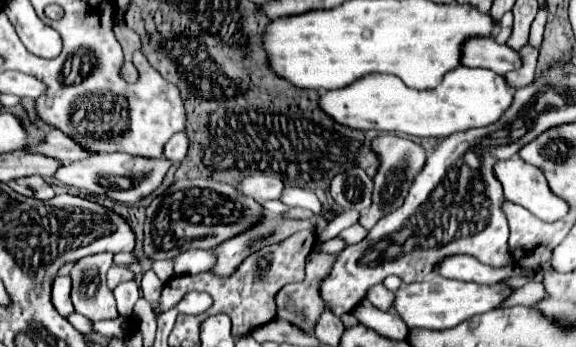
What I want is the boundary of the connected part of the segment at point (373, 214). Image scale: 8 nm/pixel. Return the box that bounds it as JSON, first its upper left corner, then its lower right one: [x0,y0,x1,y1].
[359,135,427,229]

